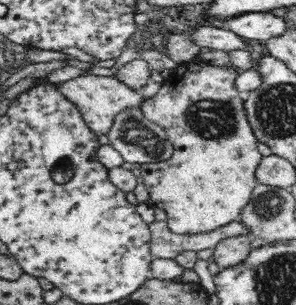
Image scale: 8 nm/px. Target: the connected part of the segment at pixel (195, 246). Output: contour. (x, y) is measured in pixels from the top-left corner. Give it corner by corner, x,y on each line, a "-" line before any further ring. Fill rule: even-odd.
153,221
149,224
151,232
150,250
153,258
174,259
180,252
191,250
200,252
206,248
213,248
234,235
247,234
239,221
232,221
214,230
199,232
198,234
181,235
169,229
166,222

